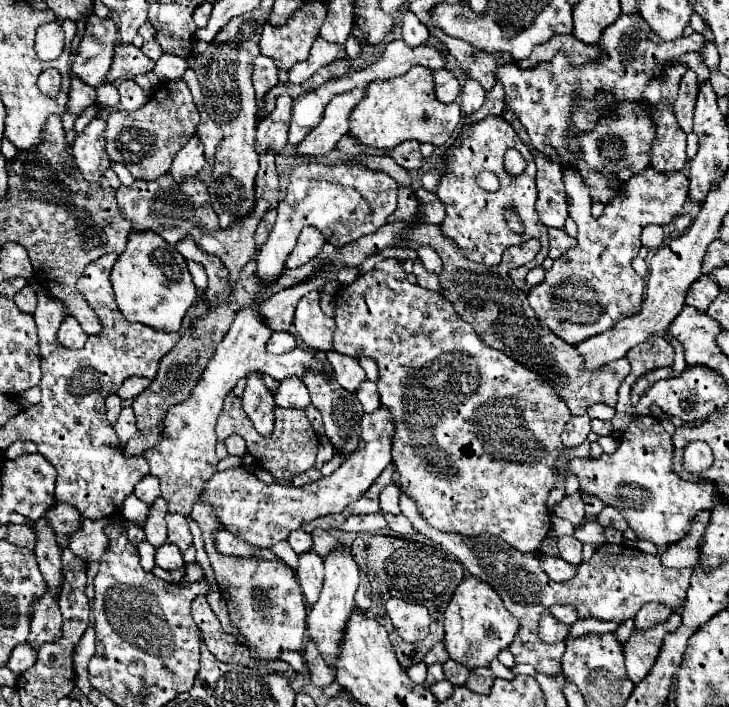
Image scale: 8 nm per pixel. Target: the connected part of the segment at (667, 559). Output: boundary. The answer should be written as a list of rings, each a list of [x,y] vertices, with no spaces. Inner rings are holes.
[[[700,511],[692,521],[692,529],[688,533],[688,537],[684,537],[680,543],[676,543],[676,547],[668,547],[662,553],[662,565],[664,567],[674,567],[674,569],[682,569],[682,567],[694,567],[700,559],[700,541],[706,533],[706,525],[710,521],[711,511]]]

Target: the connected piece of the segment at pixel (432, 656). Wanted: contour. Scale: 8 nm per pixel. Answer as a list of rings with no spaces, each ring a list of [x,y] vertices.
[[[438,643],[438,645],[424,657],[424,663],[426,663],[426,665],[432,665],[432,663],[446,663],[446,661],[448,661],[448,653],[446,653],[444,643]]]

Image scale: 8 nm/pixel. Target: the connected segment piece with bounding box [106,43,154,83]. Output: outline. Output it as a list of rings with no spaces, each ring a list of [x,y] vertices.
[[[120,43],[114,49],[114,61],[106,83],[114,83],[116,79],[122,79],[124,73],[128,73],[128,77],[136,77],[152,69],[154,69],[154,61],[148,59],[140,49],[136,49],[132,43],[128,45]]]

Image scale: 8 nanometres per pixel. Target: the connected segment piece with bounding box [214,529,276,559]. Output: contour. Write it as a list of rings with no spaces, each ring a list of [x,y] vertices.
[[[218,529],[214,533],[214,545],[222,555],[240,555],[240,557],[258,557],[258,559],[276,559],[276,555],[270,549],[258,549],[254,545],[248,545],[240,537],[234,537],[226,529]]]

